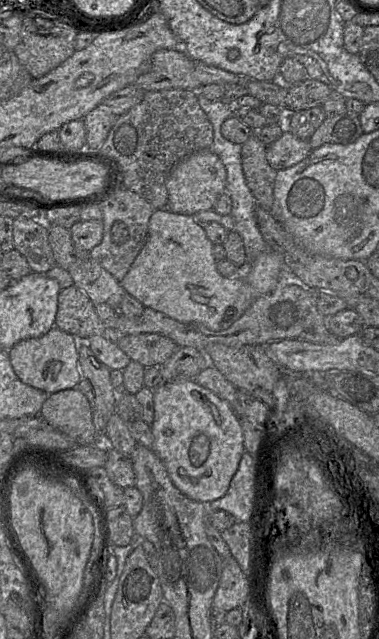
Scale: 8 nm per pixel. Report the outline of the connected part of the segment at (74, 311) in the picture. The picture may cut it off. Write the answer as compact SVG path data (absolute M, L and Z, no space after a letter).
M75 285L60 290L54 324L79 339L107 334L95 312L94 303Z

